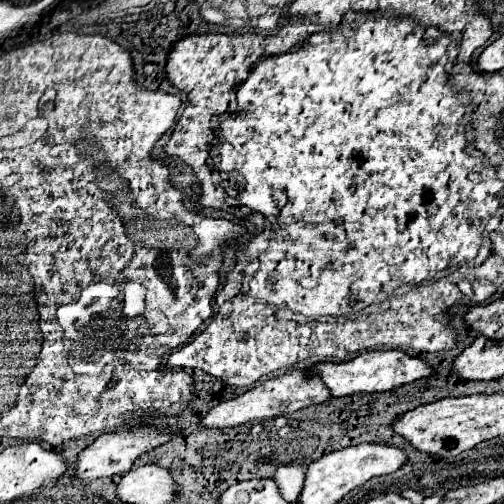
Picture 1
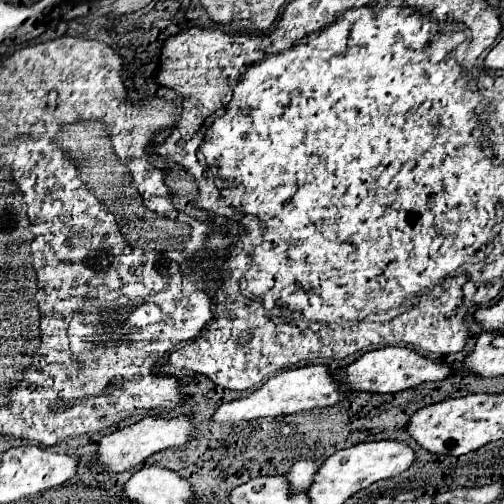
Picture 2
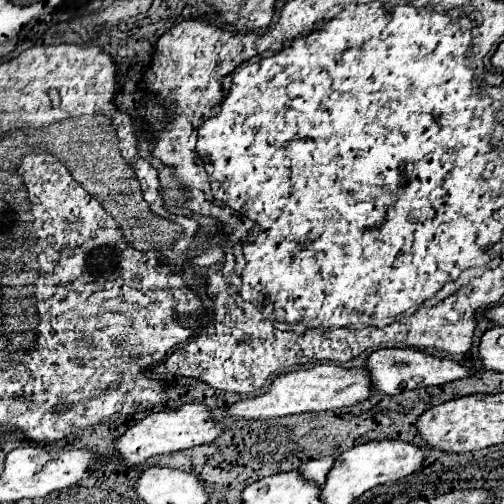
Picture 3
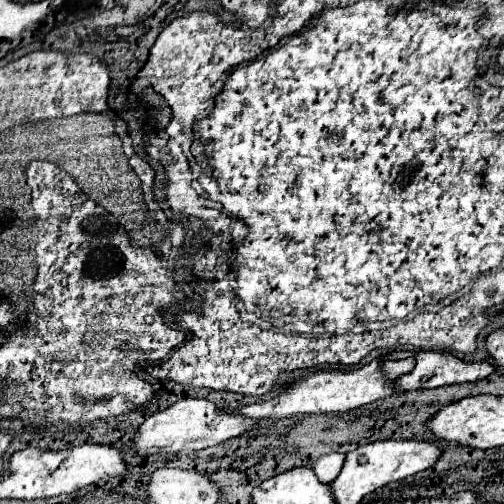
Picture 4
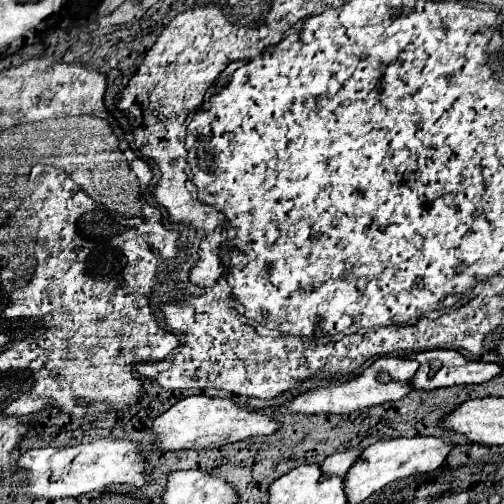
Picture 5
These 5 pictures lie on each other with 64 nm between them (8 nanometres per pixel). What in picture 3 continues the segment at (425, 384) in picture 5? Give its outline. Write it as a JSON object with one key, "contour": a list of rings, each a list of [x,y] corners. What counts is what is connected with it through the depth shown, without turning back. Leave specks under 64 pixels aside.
{"contour":[[[406,348],[376,350],[368,358],[368,368],[372,368],[372,380],[376,380],[376,388],[380,388],[380,392],[384,394],[398,394],[404,390],[414,390],[418,386],[440,386],[446,382],[472,376],[472,368],[462,366],[450,358],[436,358],[420,350],[406,350]]]}

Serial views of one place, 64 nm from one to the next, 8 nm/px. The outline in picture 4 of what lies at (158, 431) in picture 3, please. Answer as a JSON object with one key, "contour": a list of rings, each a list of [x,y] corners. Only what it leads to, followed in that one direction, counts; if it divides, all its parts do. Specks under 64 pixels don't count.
{"contour":[[[182,398],[172,404],[168,410],[152,414],[136,432],[132,444],[136,452],[142,456],[162,454],[162,452],[180,452],[180,450],[202,450],[226,442],[230,438],[238,438],[244,432],[258,426],[258,420],[220,410],[214,402],[204,398]]]}

